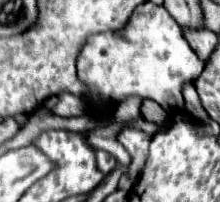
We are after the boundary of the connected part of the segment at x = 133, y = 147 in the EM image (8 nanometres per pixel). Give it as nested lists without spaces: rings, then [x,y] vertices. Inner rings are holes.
[[[122,130],[118,134],[118,142],[128,150],[128,154],[134,158],[130,168],[128,168],[128,174],[130,178],[136,182],[138,180],[138,174],[144,166],[144,160],[146,160],[146,150],[148,150],[148,144],[150,144],[150,136],[140,132],[140,130]]]

